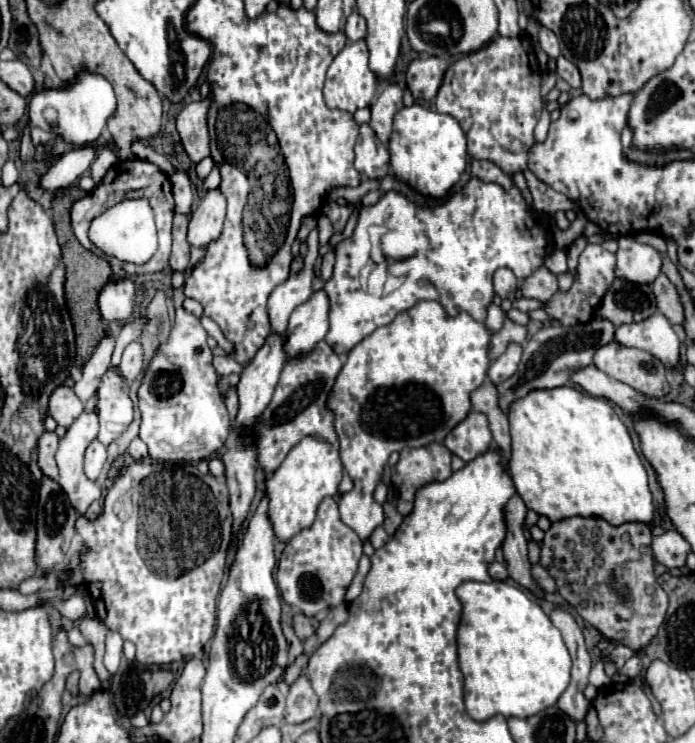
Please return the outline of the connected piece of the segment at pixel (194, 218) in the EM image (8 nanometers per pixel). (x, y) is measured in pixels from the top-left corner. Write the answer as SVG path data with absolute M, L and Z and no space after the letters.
M220 189L206 191L198 209L190 215L188 243L192 247L204 247L216 237L220 237L224 215L226 215L226 199L222 191Z

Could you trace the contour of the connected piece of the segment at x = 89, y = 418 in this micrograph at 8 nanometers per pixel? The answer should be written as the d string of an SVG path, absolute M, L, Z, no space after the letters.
M84 411L68 429L66 429L66 435L60 439L60 447L56 451L56 463L60 467L60 487L64 489L64 493L68 495L68 499L72 501L74 509L78 513L86 513L86 509L90 507L92 501L100 499L102 497L102 489L96 485L96 481L90 481L86 475L84 475L84 469L82 469L82 459L84 459L84 451L88 447L88 443L92 439L96 439L98 435L98 415L96 411Z

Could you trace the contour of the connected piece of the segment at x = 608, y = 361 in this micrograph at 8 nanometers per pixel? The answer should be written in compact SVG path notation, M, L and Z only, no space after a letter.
M618 341L600 347L596 351L594 365L606 375L634 387L648 397L664 397L670 389L666 369L656 357L640 349L618 345Z

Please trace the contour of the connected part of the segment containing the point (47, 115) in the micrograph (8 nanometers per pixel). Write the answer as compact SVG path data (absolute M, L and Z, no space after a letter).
M80 69L74 79L68 81L68 85L36 91L30 99L28 111L30 125L40 127L44 131L54 131L66 143L88 145L102 135L108 117L112 117L112 113L116 111L116 97L112 85L102 75L92 73L88 69Z

